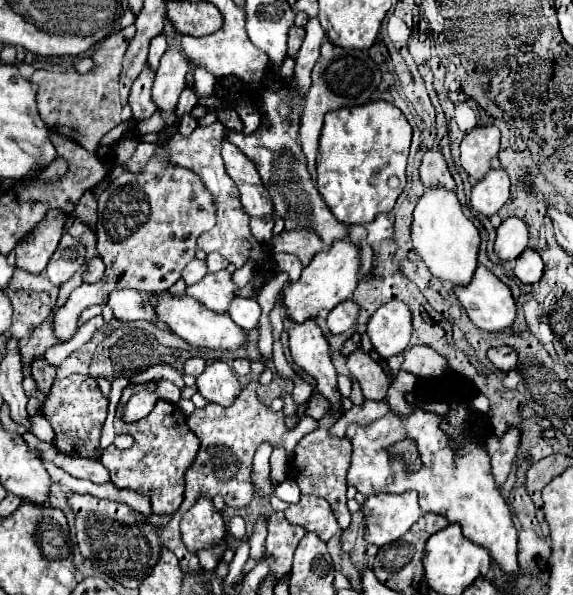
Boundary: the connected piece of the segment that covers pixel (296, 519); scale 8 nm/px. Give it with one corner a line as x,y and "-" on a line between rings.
302,496
300,502
286,508
286,520
304,526
308,532
318,532
322,540
330,540
338,532
338,522
328,502
320,496

